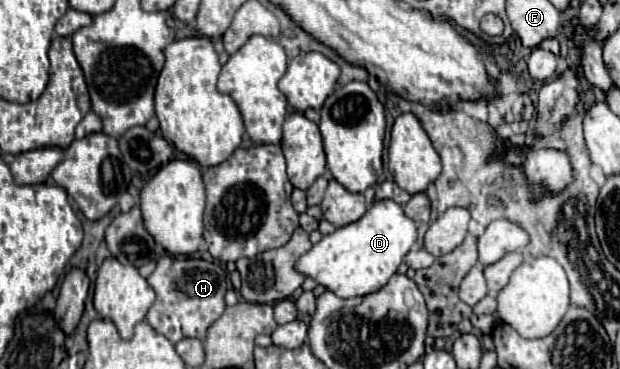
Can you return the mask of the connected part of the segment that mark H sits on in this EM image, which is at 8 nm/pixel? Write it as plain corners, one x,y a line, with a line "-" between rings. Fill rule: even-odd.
161,256
155,270
147,276
147,282
157,294
157,300
147,312
147,322
173,344
183,338
205,340
207,328
225,310
227,272
219,262
207,262
189,256

